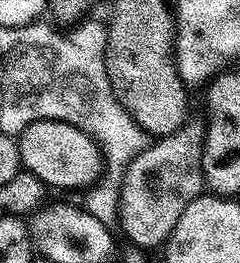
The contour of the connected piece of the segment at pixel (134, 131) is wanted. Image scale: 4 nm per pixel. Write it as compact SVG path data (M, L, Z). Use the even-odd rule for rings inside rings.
M82 20L72 28L66 29L64 38L53 38L53 50L69 50L69 54L61 54L61 58L69 58L69 62L65 62L65 66L57 62L57 70L89 70L89 78L93 78L93 98L89 98L89 102L85 102L85 98L77 102L77 122L81 122L81 130L84 134L93 130L93 133L88 136L97 144L103 169L95 184L84 191L83 206L99 221L113 224L119 218L117 205L121 199L121 181L125 169L129 167L131 160L135 160L135 156L139 156L151 145L151 135L125 110L109 82L105 67L105 49L109 35L106 23L89 21ZM89 106L93 106L93 126L89 126L89 114L81 114L81 110L89 110Z

